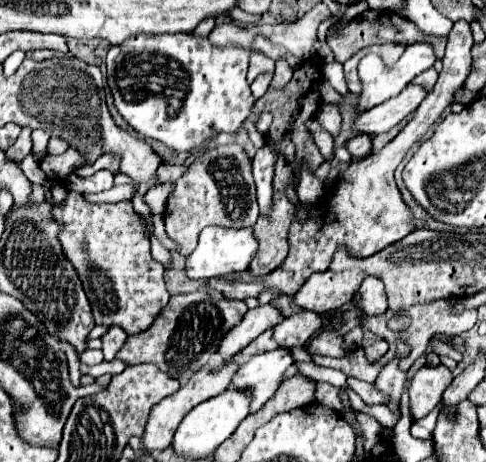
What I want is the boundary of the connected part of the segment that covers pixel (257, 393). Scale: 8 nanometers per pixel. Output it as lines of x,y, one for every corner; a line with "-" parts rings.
284,347
254,355
234,373
230,387
246,391
250,395
250,413
256,413
274,395
284,371
292,363
294,359

